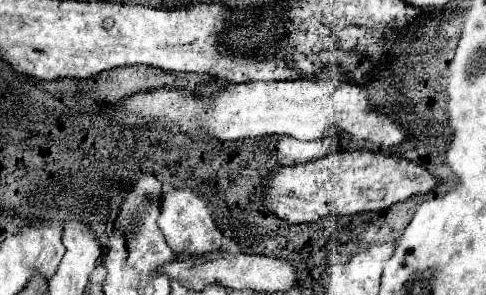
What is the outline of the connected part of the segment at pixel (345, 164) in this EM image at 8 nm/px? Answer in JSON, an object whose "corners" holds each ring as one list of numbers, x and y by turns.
{"corners":[[331,152,315,162,273,172,267,180,265,206,279,218,293,224,315,222,327,216,327,206,331,206,335,214,385,210,395,202,417,194,427,194,437,184,439,178,405,158,373,152]]}

